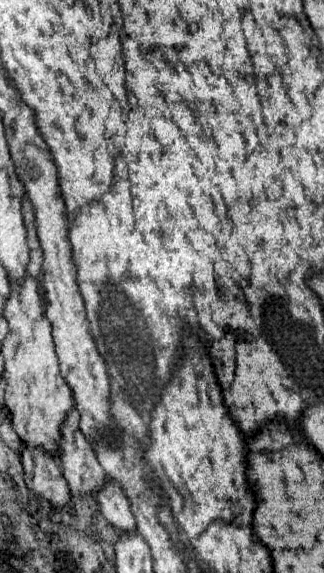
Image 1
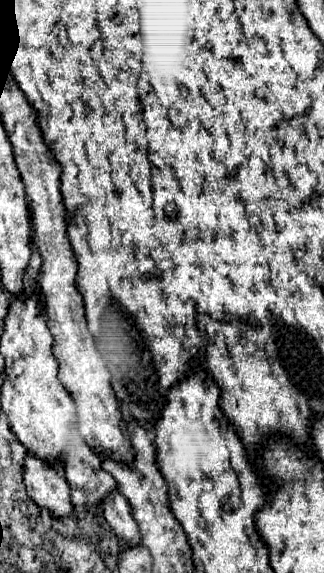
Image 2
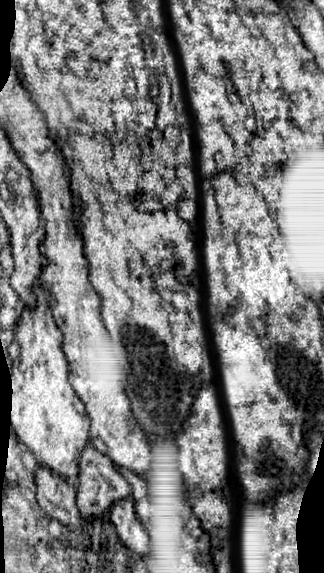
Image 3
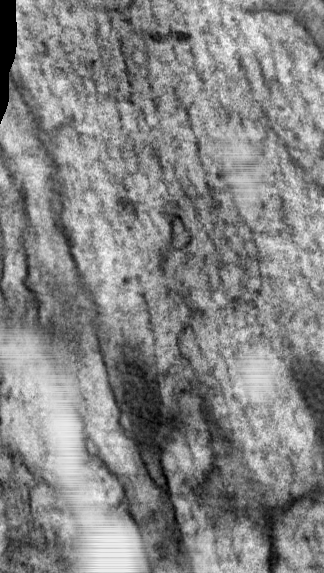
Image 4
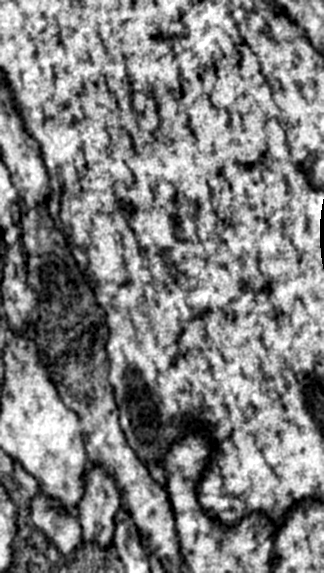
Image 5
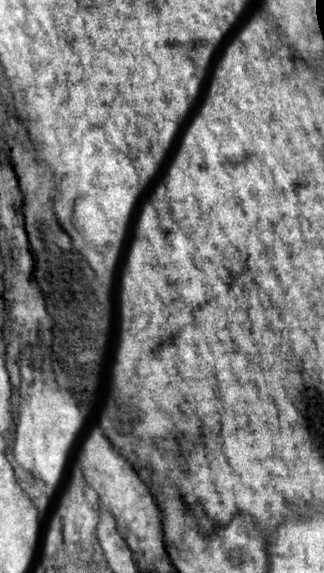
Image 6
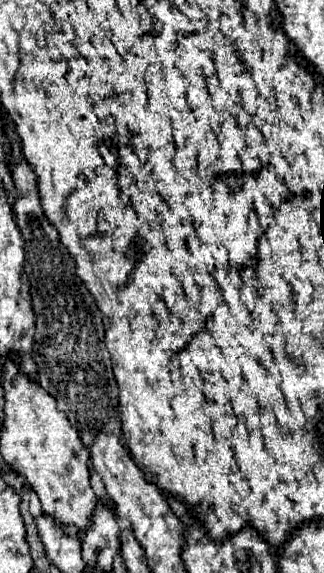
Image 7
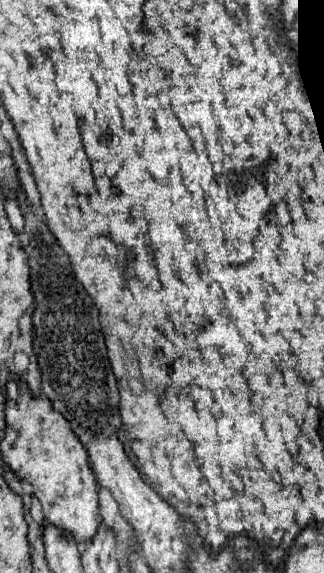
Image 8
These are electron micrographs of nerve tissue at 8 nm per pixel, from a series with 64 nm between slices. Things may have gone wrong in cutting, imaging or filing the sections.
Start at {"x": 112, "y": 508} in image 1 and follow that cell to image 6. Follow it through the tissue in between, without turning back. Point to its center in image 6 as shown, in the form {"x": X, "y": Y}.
{"x": 121, "y": 559}

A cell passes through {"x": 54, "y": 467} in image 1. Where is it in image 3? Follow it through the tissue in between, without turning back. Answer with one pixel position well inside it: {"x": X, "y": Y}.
{"x": 57, "y": 496}

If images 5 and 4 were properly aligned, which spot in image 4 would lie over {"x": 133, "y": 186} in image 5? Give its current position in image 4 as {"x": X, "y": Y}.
{"x": 133, "y": 186}

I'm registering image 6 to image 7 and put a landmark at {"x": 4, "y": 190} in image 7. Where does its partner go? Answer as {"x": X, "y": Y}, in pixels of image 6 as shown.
{"x": 11, "y": 193}

